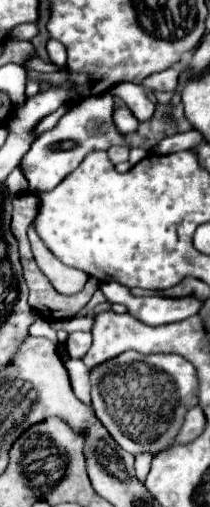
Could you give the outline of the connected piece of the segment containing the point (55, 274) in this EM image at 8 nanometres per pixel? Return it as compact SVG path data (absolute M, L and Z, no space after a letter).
M30 225L28 229L28 239L32 245L32 253L36 259L36 265L40 267L40 271L48 277L48 281L52 283L52 287L62 293L62 295L74 295L80 293L84 289L84 283L88 281L88 275L84 271L72 269L62 265L42 243L42 239L34 233L34 227Z

